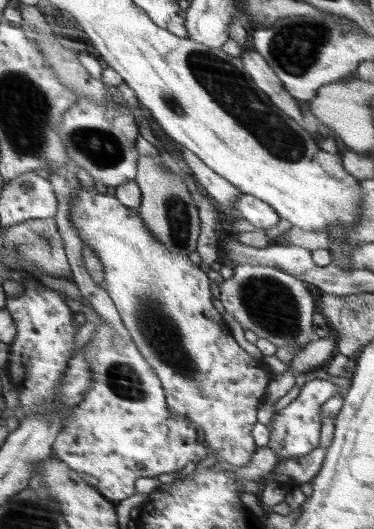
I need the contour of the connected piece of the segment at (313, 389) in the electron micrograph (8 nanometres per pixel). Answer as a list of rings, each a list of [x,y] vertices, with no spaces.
[[[315,378],[307,381],[298,392],[299,395],[285,409],[281,410],[273,420],[268,446],[277,454],[277,464],[291,460],[291,458],[305,457],[314,448],[319,447],[322,426],[321,406],[331,396],[339,395],[343,390],[337,384],[324,379]]]

